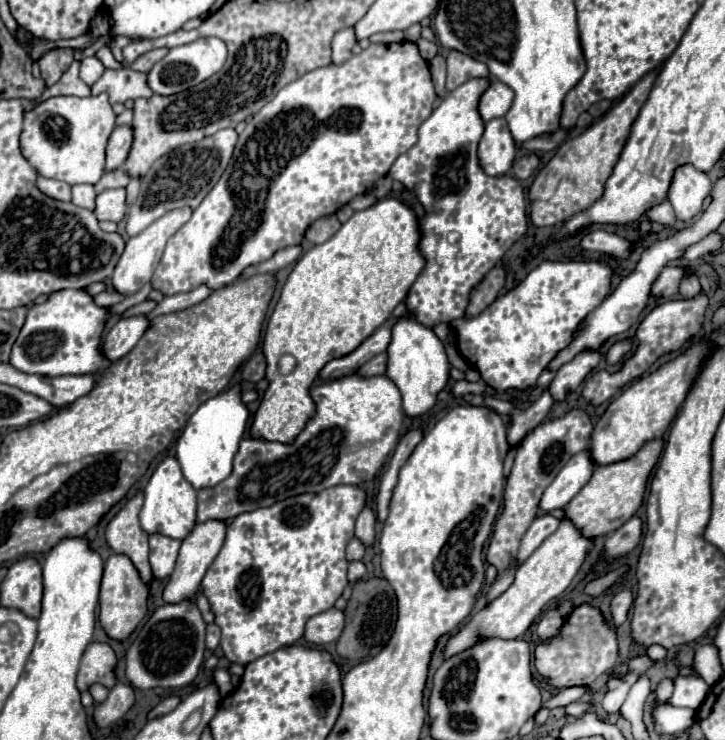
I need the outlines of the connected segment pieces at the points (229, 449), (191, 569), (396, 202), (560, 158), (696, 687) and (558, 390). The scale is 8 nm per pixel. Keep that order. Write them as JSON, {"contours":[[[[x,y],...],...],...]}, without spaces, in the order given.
{"contours":[[[[233,385],[227,391],[207,399],[187,421],[183,433],[177,439],[177,461],[183,477],[195,487],[213,487],[231,475],[233,457],[239,449],[239,441],[245,435],[249,421],[249,409],[241,401],[241,387]]],[[[205,521],[205,523],[197,523],[193,527],[193,531],[183,539],[175,571],[163,589],[165,603],[181,603],[185,599],[191,599],[197,593],[201,579],[203,579],[205,571],[209,569],[209,565],[213,563],[213,559],[217,557],[223,541],[225,541],[225,523],[223,521]]],[[[385,197],[369,209],[355,211],[329,241],[299,257],[263,339],[269,387],[255,413],[253,437],[281,443],[295,439],[315,413],[309,387],[321,367],[357,349],[407,297],[425,267],[425,257],[417,247],[419,241],[421,229],[413,209],[397,197]]],[[[657,69],[647,73],[635,87],[631,87],[599,121],[589,125],[579,137],[569,137],[555,153],[555,157],[537,173],[531,189],[529,189],[529,205],[531,205],[531,223],[537,227],[551,227],[555,223],[563,223],[573,213],[587,209],[593,201],[597,201],[603,193],[603,185],[611,175],[619,153],[629,137],[631,125],[643,107],[653,81],[657,77]]],[[[693,673],[691,677],[675,677],[675,691],[669,703],[675,707],[697,709],[705,701],[707,693],[709,693],[709,685],[697,673]]],[[[583,351],[573,361],[565,363],[557,371],[555,379],[549,385],[551,397],[555,401],[563,401],[567,397],[567,393],[575,391],[583,383],[587,373],[591,373],[597,367],[597,363],[599,363],[599,353],[597,351]]]]}

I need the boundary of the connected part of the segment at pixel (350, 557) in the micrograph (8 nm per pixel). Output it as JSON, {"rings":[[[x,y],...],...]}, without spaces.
{"rings":[[[353,539],[349,545],[347,545],[347,561],[351,563],[351,561],[359,561],[361,557],[363,557],[363,553],[365,553],[365,547],[363,547],[363,543],[359,541],[359,539]]]}

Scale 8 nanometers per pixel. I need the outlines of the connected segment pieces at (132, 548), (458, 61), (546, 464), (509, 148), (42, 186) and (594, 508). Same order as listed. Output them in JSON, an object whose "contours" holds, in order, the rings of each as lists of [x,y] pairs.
{"contours":[[[[135,493],[127,505],[109,521],[105,529],[107,543],[115,553],[127,555],[137,571],[141,573],[143,581],[151,581],[151,567],[149,567],[149,543],[147,533],[139,525],[139,511],[143,505],[143,493]]],[[[449,51],[447,55],[447,89],[453,91],[463,83],[463,75],[489,75],[485,63],[475,61],[473,57],[459,53],[459,51]]],[[[573,409],[561,419],[541,423],[539,427],[529,431],[525,439],[519,443],[511,475],[507,477],[507,483],[505,483],[503,513],[495,521],[493,535],[489,539],[489,549],[487,549],[487,563],[497,569],[497,577],[507,567],[515,567],[515,557],[517,557],[521,537],[537,517],[539,499],[545,487],[549,487],[549,483],[557,477],[561,467],[573,457],[573,453],[579,453],[589,445],[591,431],[593,431],[593,425],[589,415],[581,409]]],[[[491,119],[479,143],[479,161],[487,175],[503,175],[515,159],[515,141],[505,119]]],[[[37,177],[37,187],[41,193],[45,193],[51,199],[59,199],[59,201],[71,201],[71,187],[63,181],[57,179],[45,179],[45,177]]],[[[651,439],[633,457],[611,465],[599,465],[591,481],[565,505],[565,517],[569,517],[583,531],[585,537],[609,535],[619,529],[641,507],[649,473],[655,467],[661,451],[663,439]]]]}

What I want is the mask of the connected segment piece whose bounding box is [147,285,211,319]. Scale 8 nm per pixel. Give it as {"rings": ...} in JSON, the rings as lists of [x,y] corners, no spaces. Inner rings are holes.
{"rings":[[[201,285],[201,287],[197,287],[197,289],[189,291],[189,293],[179,293],[179,295],[165,297],[151,313],[147,313],[147,319],[153,319],[153,317],[157,317],[157,315],[167,315],[167,313],[183,311],[183,309],[187,309],[187,307],[191,307],[191,305],[197,305],[197,303],[201,303],[203,299],[207,299],[209,293],[211,293],[211,289],[207,289],[207,287]]]}

